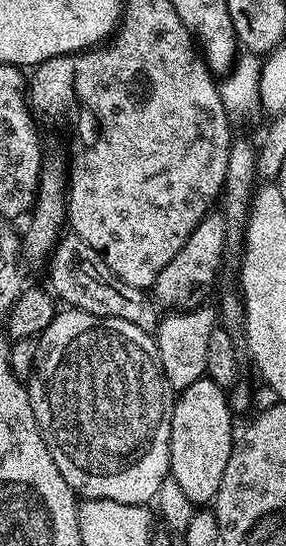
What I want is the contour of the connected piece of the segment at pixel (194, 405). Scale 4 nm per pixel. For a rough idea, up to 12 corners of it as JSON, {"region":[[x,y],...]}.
{"region":[[201,378],[178,392],[169,475],[210,504],[235,450],[228,392]]}

